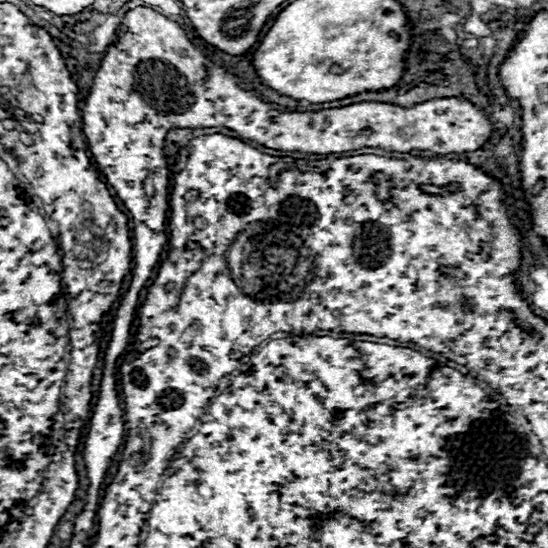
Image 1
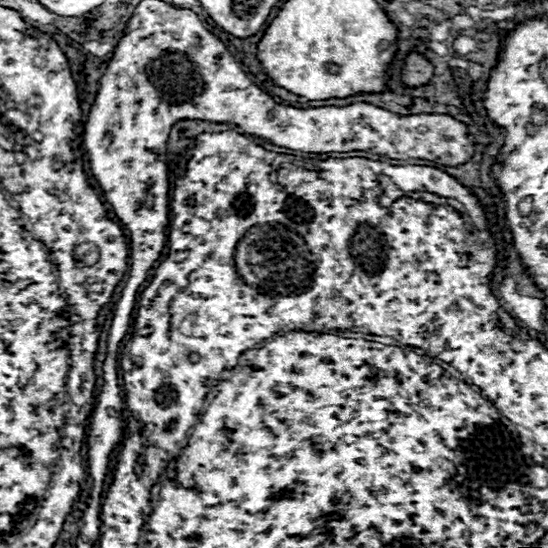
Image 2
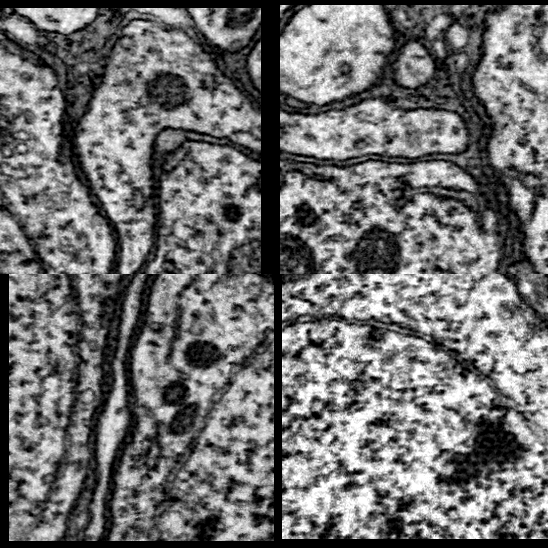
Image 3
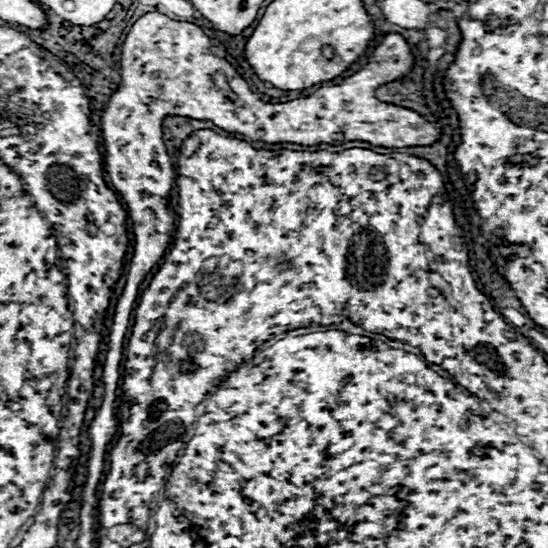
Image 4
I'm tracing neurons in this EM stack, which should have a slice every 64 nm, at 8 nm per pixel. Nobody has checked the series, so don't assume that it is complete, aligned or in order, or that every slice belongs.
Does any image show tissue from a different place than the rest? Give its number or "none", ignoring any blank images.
none

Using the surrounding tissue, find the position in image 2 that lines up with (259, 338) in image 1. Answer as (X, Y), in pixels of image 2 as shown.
(267, 333)

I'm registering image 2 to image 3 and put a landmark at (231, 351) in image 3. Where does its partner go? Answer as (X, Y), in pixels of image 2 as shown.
(220, 353)

